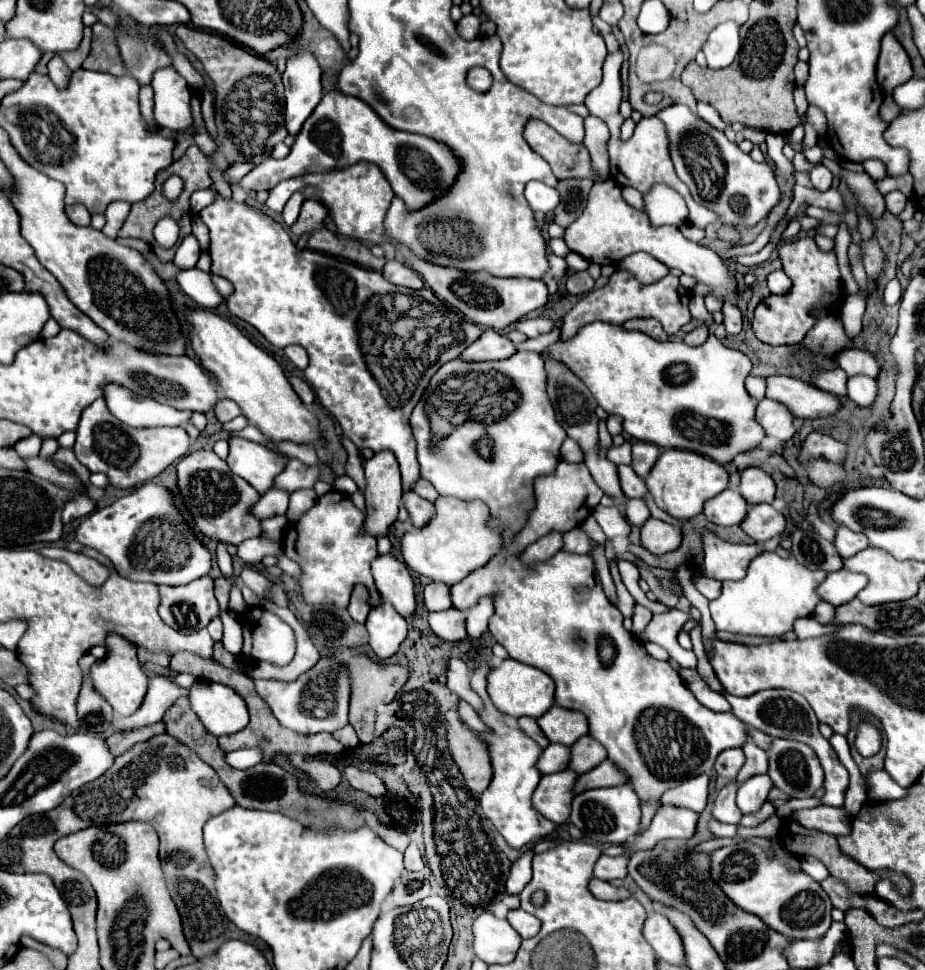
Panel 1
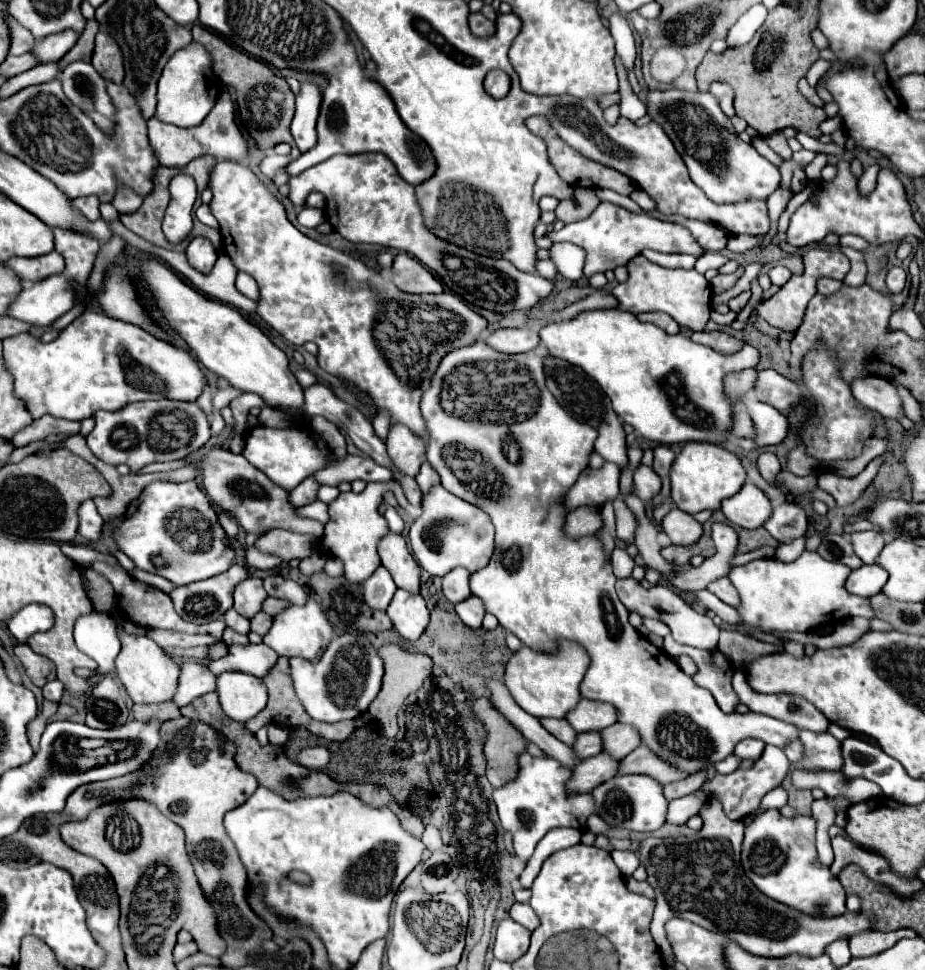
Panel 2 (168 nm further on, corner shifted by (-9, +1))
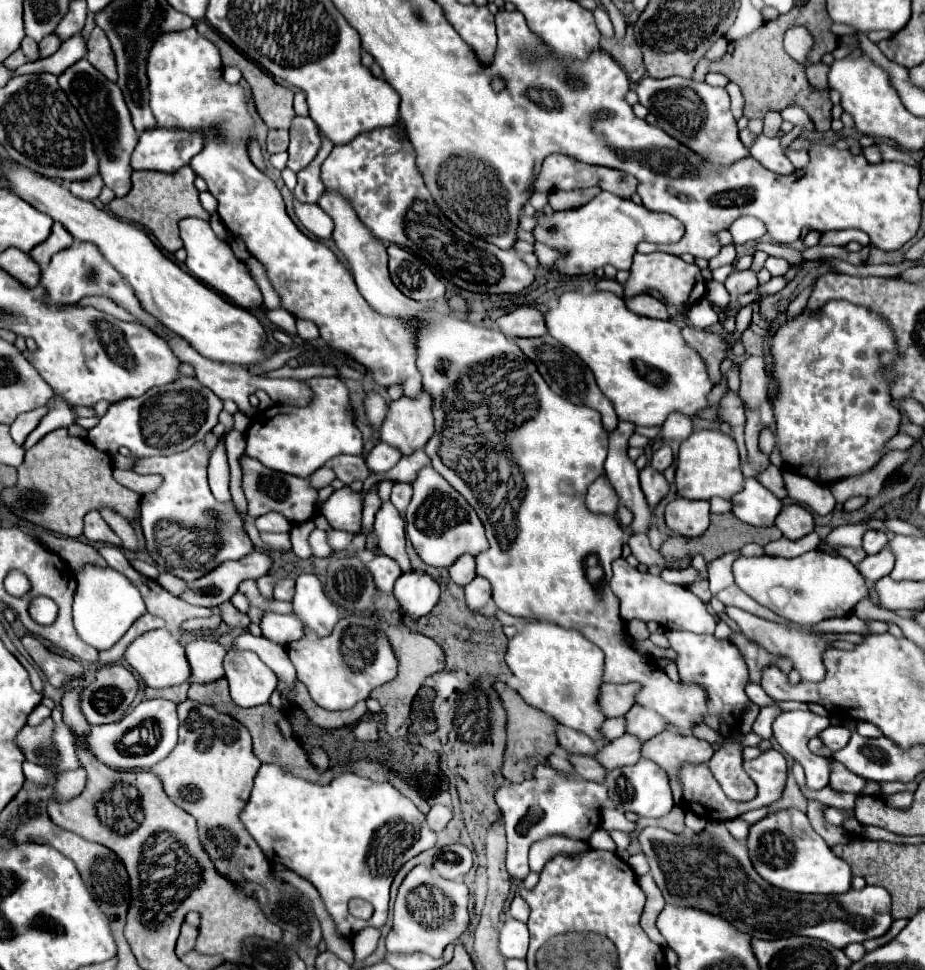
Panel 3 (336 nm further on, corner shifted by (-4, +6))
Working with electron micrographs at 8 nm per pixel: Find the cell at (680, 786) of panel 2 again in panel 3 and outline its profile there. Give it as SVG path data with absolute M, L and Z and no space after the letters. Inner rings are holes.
M743 732L735 734L733 736L735 742L725 742L709 760L709 768L723 786L723 792L737 802L751 800L757 794L755 782L747 776L747 772L741 766L743 762L743 744L739 742L741 736Z

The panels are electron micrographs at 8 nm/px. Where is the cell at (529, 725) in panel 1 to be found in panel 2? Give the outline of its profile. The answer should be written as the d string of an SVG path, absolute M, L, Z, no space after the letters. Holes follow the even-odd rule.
M540 719L540 723L542 723L542 727L546 729L546 731L550 731L556 739L560 739L562 743L566 743L566 745L572 745L574 743L574 739L576 739L576 733L570 729L570 725L568 723L564 723L562 719Z

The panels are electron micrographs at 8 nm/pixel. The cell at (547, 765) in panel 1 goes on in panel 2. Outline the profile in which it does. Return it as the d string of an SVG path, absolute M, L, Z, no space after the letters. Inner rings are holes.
M580 733L572 747L574 747L574 753L578 755L578 759L594 757L594 755L598 755L602 751L600 733Z

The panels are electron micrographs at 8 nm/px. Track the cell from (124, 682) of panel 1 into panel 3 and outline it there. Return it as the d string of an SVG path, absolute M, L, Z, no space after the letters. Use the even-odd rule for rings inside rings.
M167 628L141 634L125 650L125 660L129 662L131 670L141 678L141 682L147 688L167 688L167 686L177 686L189 680L189 662L185 658L185 648Z

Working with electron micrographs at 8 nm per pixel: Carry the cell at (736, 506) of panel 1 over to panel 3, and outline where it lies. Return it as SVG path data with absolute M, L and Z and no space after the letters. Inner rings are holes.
M747 478L743 492L731 498L733 514L751 526L773 526L783 502L759 480Z

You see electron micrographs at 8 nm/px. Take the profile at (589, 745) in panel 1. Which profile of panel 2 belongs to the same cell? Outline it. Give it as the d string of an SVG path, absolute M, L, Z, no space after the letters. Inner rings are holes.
M614 723L606 727L600 735L604 741L604 753L614 755L614 759L626 757L630 751L634 751L640 745L640 735L630 725Z

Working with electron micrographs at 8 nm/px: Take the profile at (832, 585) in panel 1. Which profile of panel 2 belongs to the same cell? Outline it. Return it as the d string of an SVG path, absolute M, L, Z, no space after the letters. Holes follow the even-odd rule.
M862 565L860 569L854 569L846 579L846 591L858 595L858 597L872 597L880 593L882 585L888 581L888 573L880 565Z

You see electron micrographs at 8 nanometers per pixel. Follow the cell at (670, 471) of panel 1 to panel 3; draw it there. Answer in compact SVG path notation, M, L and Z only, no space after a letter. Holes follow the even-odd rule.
M695 430L679 448L679 466L675 474L677 494L689 500L709 500L721 496L729 500L743 490L743 474L737 444L729 434L719 430Z

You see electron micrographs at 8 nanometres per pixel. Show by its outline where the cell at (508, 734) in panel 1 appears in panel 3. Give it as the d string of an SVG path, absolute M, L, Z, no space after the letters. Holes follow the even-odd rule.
M537 766L535 778L521 784L505 782L497 794L495 802L503 812L507 830L507 870L513 878L525 880L529 874L527 854L529 848L549 836L569 836L573 840L587 842L591 834L601 826L601 806L605 802L605 786L597 782L587 782L579 776L567 776L549 766Z

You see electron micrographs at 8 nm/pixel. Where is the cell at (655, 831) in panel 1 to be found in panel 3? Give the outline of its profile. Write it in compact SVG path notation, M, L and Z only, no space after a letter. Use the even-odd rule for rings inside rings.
M687 810L687 816L685 816L685 824L687 824L687 828L691 828L693 832L701 832L701 830L705 828L707 820L703 820L703 818L699 818L697 814L693 814L691 810Z

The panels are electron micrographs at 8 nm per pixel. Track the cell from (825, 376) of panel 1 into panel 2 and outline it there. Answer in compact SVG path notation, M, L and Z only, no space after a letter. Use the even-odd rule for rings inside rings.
M866 377L866 379L854 379L850 383L852 395L862 403L864 407L884 415L884 417L894 417L900 419L904 415L900 397L896 395L896 389L892 387L890 381L878 379L878 377Z

